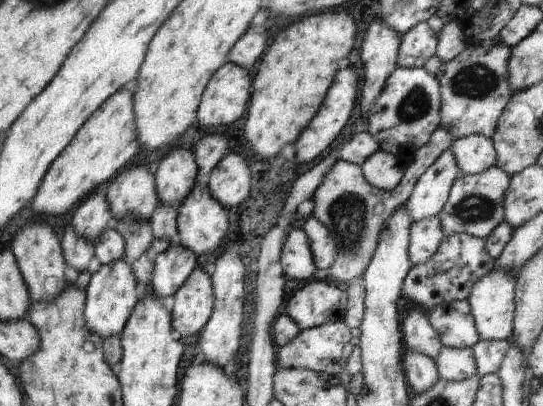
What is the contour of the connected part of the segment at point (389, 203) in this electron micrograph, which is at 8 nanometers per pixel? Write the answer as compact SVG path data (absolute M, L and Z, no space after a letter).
M439 127L430 135L430 141L426 145L420 146L412 155L412 164L407 167L406 175L403 176L400 185L391 192L372 187L366 181L361 166L355 163L338 160L330 167L330 171L326 173L320 187L311 197L315 204L313 216L328 228L330 235L334 237L338 251L336 261L324 274L337 283L347 284L364 275L368 262L374 255L384 223L412 195L418 178L422 177L424 171L438 159L439 155L442 155L442 151L451 147L452 141L450 133L444 127Z

